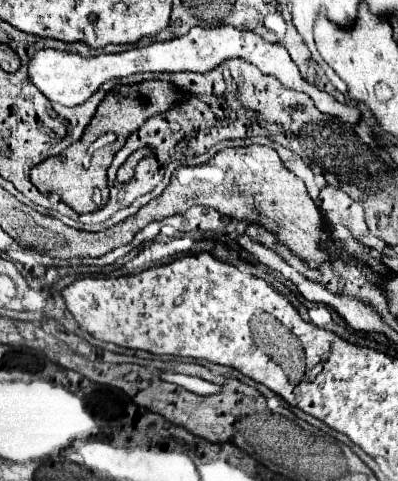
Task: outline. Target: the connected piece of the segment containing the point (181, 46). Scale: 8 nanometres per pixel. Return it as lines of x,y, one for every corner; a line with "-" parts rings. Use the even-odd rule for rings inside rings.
230,25
216,27
216,29
194,27
182,37
176,37
176,39
170,39
170,41
164,41
164,43
154,43
154,45
140,47
140,49
130,49
130,51
124,51
124,53
114,53
114,55
82,57
80,53
68,53
68,51
58,51
58,49
42,49
32,57
32,61
28,65
28,75
30,75
30,81
50,101
66,105
66,107
74,107
74,105
84,103
108,79
122,79
122,77
142,73
142,71
206,73
206,71
218,67
220,63
224,63
228,59
244,59
244,61
256,65
264,75
276,77
286,89
296,89
296,91
308,93
322,113
328,113
328,115
338,117
338,119
348,121
348,123
356,123
360,119
360,111
356,107
342,105
332,95
316,89
310,83
306,83
300,77
298,67
294,65
294,61
290,59
288,51
284,47
272,45
252,31
238,31

